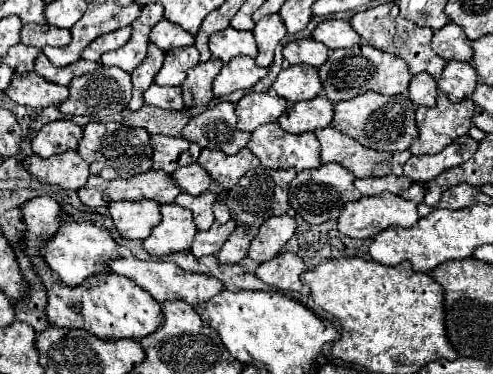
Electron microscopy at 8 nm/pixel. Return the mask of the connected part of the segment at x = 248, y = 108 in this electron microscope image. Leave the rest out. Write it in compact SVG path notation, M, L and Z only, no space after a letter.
M248 92L236 104L238 130L254 132L258 126L276 122L286 110L286 100L274 92Z

